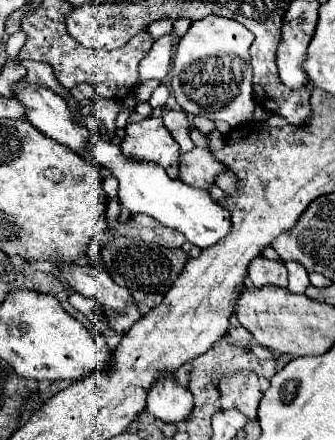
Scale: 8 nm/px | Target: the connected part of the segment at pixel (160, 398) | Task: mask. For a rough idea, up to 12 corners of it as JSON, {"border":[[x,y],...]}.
{"border":[[160,376],[146,410],[170,424],[188,420],[194,400],[174,376]]}

